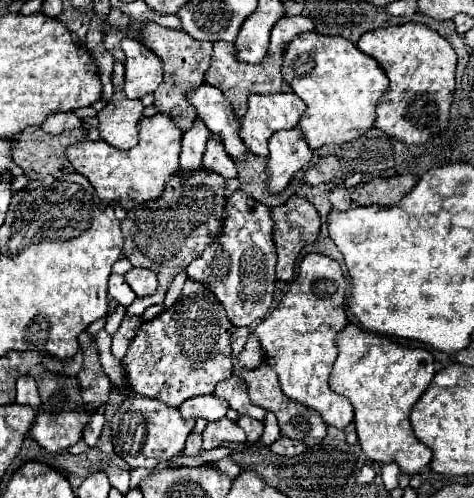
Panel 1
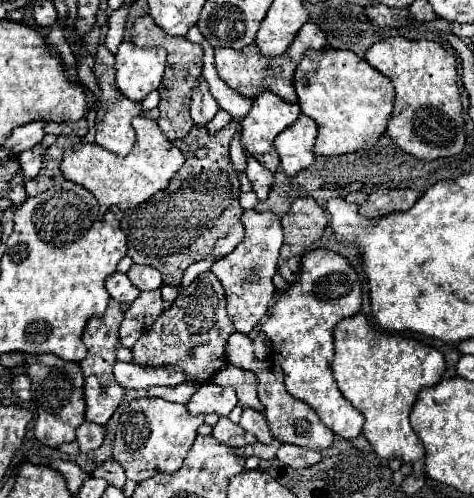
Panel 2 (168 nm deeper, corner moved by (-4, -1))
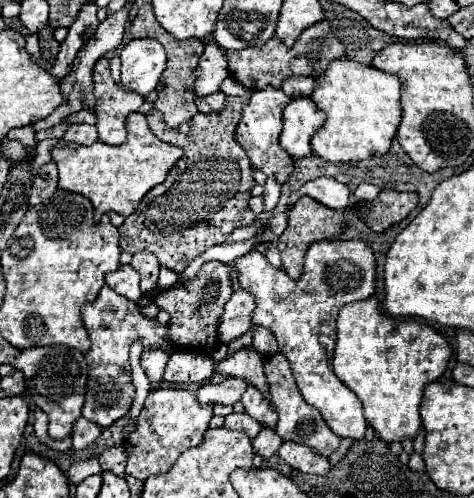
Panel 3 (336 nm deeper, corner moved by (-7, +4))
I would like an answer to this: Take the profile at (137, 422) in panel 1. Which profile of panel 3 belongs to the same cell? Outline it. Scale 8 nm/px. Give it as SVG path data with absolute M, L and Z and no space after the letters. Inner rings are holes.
M158 388L152 390L140 410L134 430L126 436L124 448L128 456L126 474L138 480L146 480L152 474L168 472L178 456L192 446L198 446L208 422L212 418L212 404L200 406L196 396L182 388Z

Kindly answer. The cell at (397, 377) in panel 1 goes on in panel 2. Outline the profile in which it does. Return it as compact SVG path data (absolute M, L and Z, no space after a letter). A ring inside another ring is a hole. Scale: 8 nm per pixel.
M355 313L335 325L335 357L331 369L339 391L363 413L363 435L379 457L399 457L407 463L425 455L421 439L409 425L409 413L417 393L423 387L439 383L445 373L445 359L435 347L403 333L385 333L373 327L363 313Z

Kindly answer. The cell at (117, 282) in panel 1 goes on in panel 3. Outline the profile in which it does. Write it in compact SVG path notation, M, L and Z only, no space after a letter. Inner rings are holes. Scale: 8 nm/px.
M120 266L118 270L110 272L106 276L106 284L128 300L138 300L142 296L140 286L138 286L140 284L138 272L132 266Z

